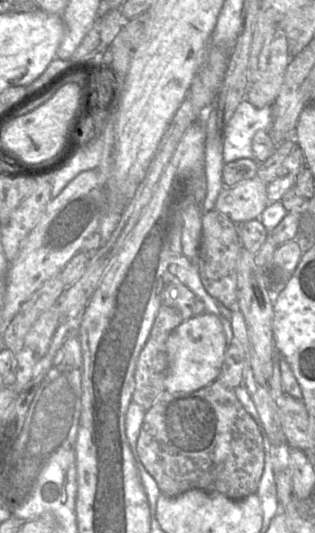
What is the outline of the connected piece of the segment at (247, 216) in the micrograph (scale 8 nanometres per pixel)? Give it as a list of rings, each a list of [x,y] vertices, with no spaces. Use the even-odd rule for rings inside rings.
[[[256,176],[220,192],[215,210],[226,215],[234,223],[242,223],[260,217],[269,205],[267,185]]]

